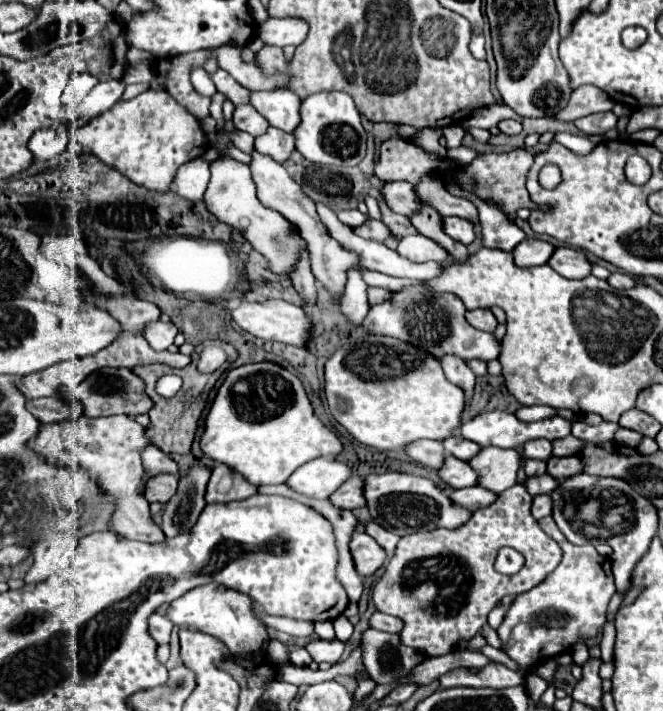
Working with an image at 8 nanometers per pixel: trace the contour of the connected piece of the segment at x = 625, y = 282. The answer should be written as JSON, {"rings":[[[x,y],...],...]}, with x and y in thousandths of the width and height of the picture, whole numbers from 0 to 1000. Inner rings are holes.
{"rings":[[[928,383],[928,385],[922,385],[922,388],[916,391],[916,397],[919,397],[919,402],[925,402],[925,405],[934,405],[934,408],[955,405],[955,402],[961,399],[961,394],[958,394],[955,388],[949,388],[949,385],[940,385],[940,383]]]}

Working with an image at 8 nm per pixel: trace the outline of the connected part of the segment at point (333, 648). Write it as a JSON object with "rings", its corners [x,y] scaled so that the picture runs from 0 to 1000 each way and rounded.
{"rings":[[[502,897],[502,900],[469,900],[463,909],[460,909],[469,920],[469,925],[475,931],[496,931],[496,934],[505,934],[511,931],[514,920],[517,920],[517,903]]]}

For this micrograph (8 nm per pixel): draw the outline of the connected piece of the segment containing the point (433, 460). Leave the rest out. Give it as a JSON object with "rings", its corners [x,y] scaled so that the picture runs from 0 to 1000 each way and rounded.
{"rings":[[[629,619],[611,627],[611,639],[620,641],[626,650],[656,661],[659,655],[665,655],[665,644],[671,641],[671,633],[659,619]]]}

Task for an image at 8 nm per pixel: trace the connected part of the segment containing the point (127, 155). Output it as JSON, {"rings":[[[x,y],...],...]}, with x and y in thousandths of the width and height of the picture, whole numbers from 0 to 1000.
{"rings":[[[219,127],[210,135],[204,135],[201,141],[192,143],[176,143],[173,149],[167,149],[161,158],[143,163],[137,172],[131,172],[122,180],[110,183],[110,194],[122,203],[122,205],[134,205],[137,214],[161,233],[167,233],[170,239],[183,242],[186,248],[192,248],[198,256],[231,267],[231,270],[255,270],[264,253],[267,239],[285,228],[294,225],[300,219],[306,219],[315,211],[315,194],[303,177],[303,172],[285,160],[273,146],[267,146],[249,127]]]}

